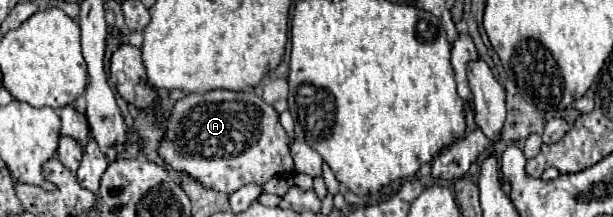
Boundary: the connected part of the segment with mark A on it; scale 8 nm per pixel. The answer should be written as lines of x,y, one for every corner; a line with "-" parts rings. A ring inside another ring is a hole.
212,90
206,94
186,94
176,100
170,118
164,122
166,134
160,140
158,154
160,158
176,172
182,172
198,180
204,188
230,194
244,184
266,184
278,174
293,174
294,164
290,156
290,138
280,124
280,114
266,104
254,90
230,92
230,90

